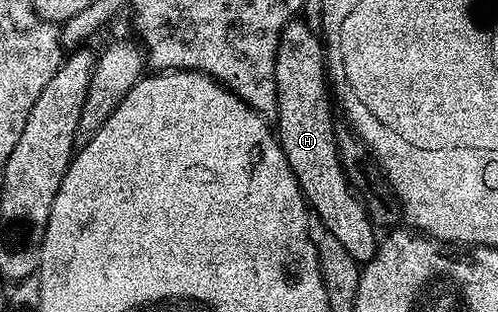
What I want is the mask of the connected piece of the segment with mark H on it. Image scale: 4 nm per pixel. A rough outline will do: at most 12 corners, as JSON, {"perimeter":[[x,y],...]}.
{"perimeter":[[300,19],[275,56],[277,136],[310,212],[353,259],[377,248],[335,138],[325,45]]}

